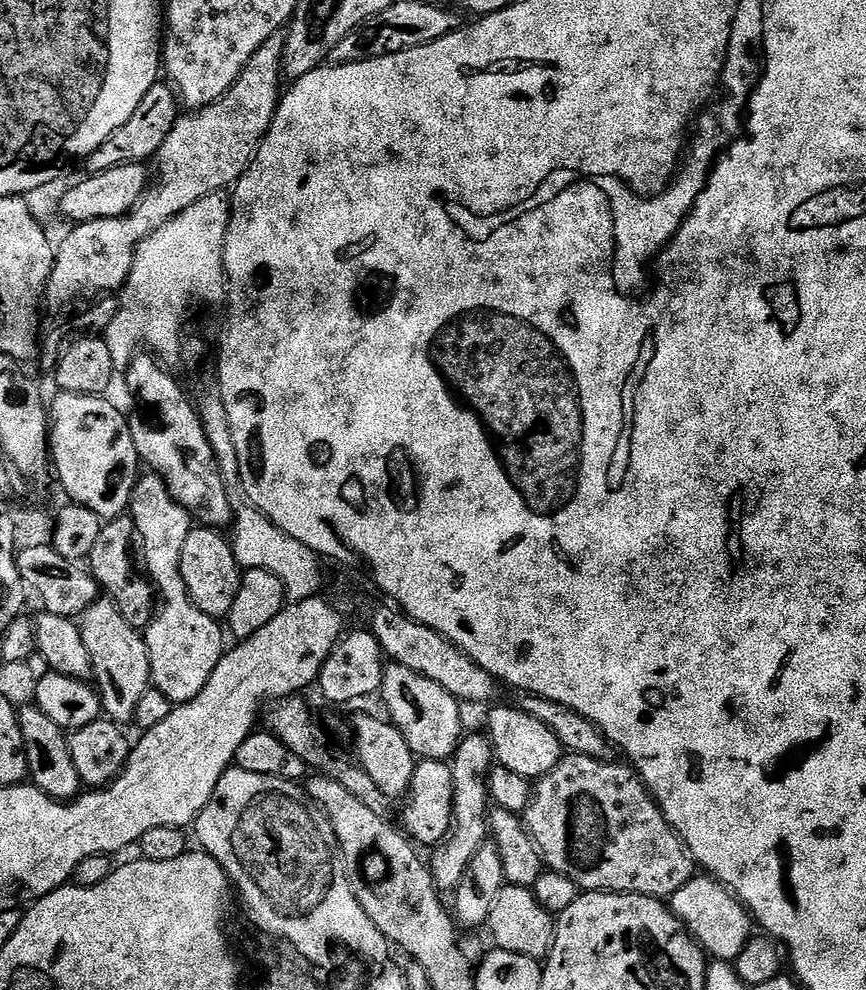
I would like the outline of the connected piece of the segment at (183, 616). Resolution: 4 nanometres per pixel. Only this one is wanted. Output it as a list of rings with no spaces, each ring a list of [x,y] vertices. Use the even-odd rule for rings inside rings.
[[[155,474],[141,475],[136,481],[136,488],[132,492],[130,515],[136,524],[136,534],[139,537],[138,544],[144,547],[144,568],[148,571],[147,579],[158,593],[158,611],[155,618],[149,622],[143,633],[144,641],[150,654],[150,670],[152,671],[152,684],[170,698],[173,705],[186,704],[198,698],[202,694],[202,688],[214,674],[214,666],[224,656],[226,643],[224,644],[225,629],[217,617],[210,614],[202,614],[198,606],[190,598],[186,590],[186,582],[182,582],[182,546],[186,546],[186,538],[192,533],[194,521],[178,502],[170,494],[170,490],[164,485],[162,477]]]

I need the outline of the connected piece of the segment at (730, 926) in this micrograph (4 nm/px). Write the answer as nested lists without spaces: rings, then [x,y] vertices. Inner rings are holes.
[[[693,875],[692,880],[682,886],[682,890],[670,897],[670,907],[712,960],[734,962],[754,935],[754,921],[748,909],[714,876]]]

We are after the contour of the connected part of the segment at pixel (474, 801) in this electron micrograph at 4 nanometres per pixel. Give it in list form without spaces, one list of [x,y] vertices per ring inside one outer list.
[[[483,731],[472,732],[461,739],[456,753],[450,757],[450,767],[454,778],[454,810],[452,811],[452,831],[450,835],[435,849],[430,859],[432,877],[437,889],[444,894],[455,893],[468,874],[468,867],[478,854],[478,850],[489,839],[488,813],[490,797],[488,795],[488,775],[494,767],[492,740]]]

